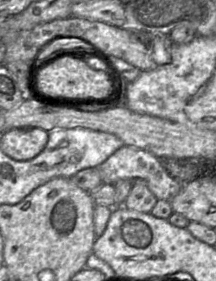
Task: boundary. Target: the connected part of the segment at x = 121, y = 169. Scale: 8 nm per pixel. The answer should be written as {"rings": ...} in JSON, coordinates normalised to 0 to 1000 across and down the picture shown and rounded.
{"rings":[[[574,516],[449,598],[481,655],[657,641],[731,712],[792,715],[843,673],[731,559],[620,520]]]}

